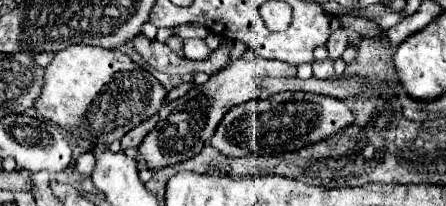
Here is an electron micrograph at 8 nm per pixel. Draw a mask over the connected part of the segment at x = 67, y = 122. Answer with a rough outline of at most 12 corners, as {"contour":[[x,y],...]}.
{"contour":[[72,44],[36,112],[110,146],[166,88],[118,48]]}

